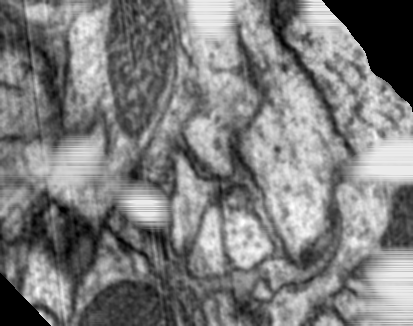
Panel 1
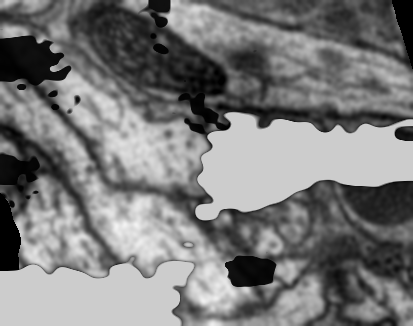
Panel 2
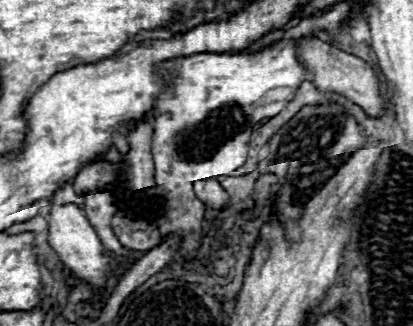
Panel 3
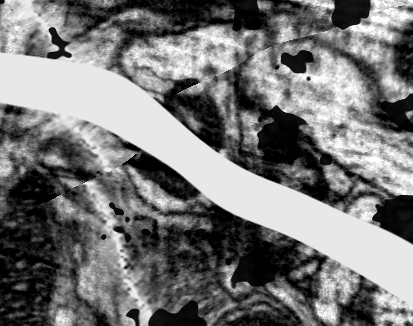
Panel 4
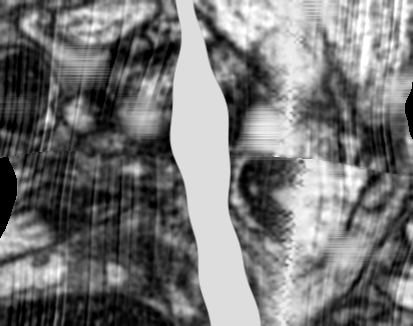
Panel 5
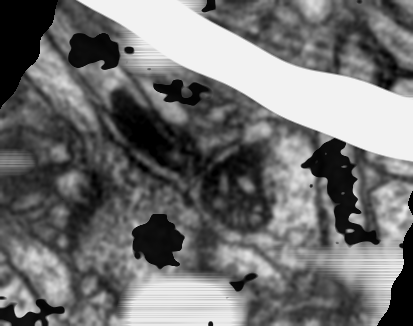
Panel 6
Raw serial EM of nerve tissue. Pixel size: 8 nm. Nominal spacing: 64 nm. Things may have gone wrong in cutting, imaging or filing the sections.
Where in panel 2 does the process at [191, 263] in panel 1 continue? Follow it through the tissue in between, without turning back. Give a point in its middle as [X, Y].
[134, 150]

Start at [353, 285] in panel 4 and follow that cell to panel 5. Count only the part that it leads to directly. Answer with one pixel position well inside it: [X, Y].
[100, 23]

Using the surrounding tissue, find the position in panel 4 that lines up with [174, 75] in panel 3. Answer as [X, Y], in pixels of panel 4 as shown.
[240, 48]

